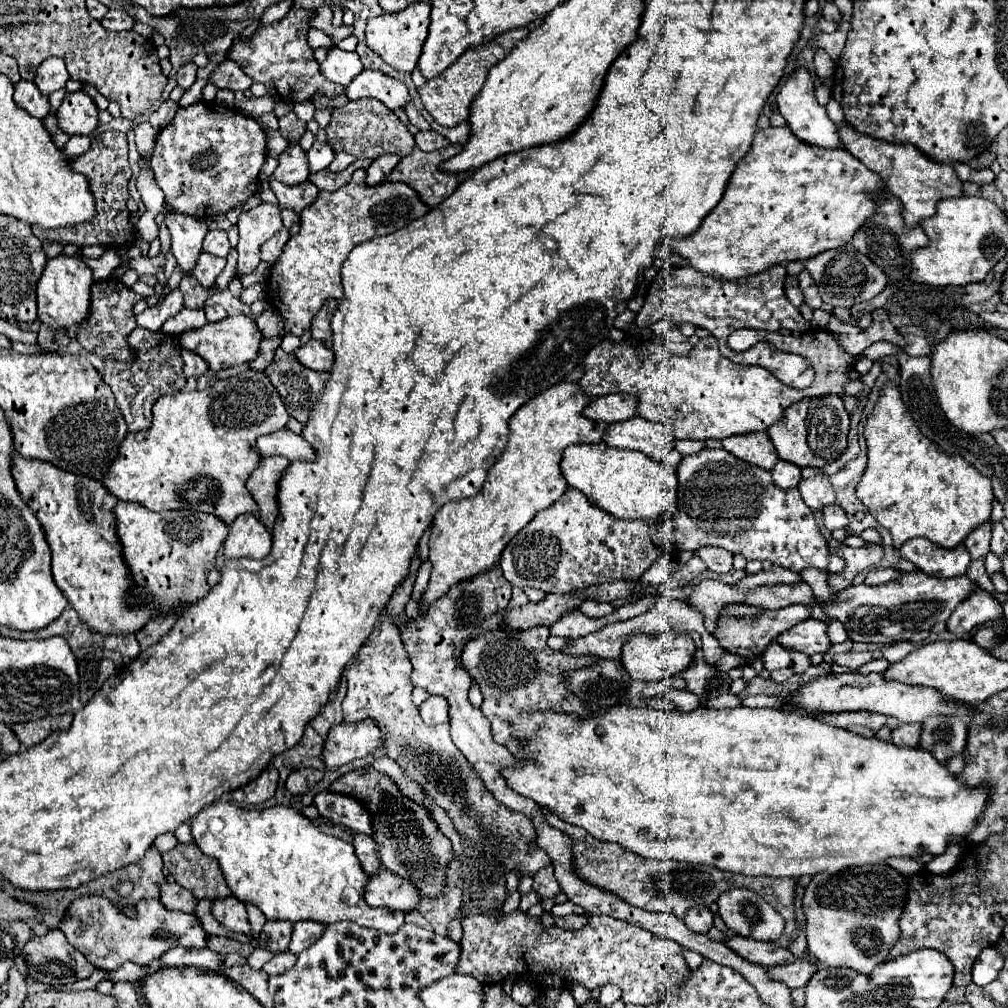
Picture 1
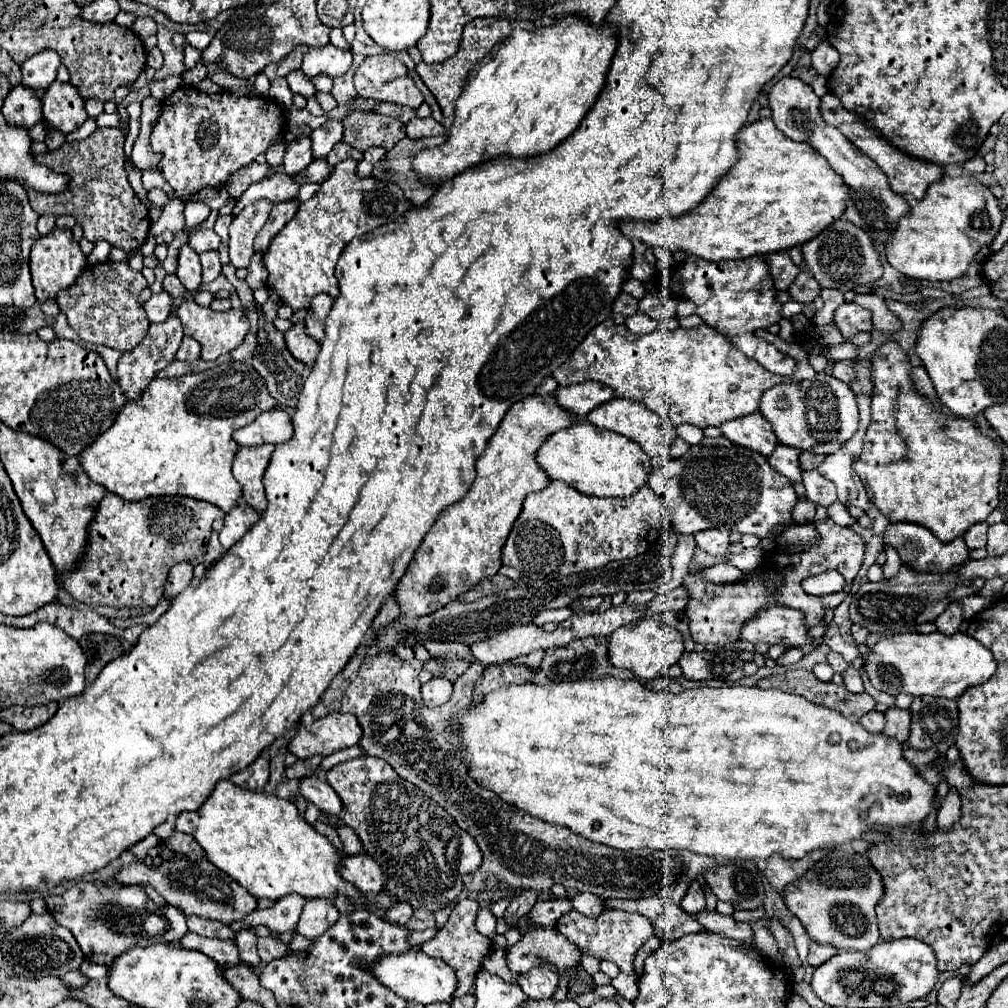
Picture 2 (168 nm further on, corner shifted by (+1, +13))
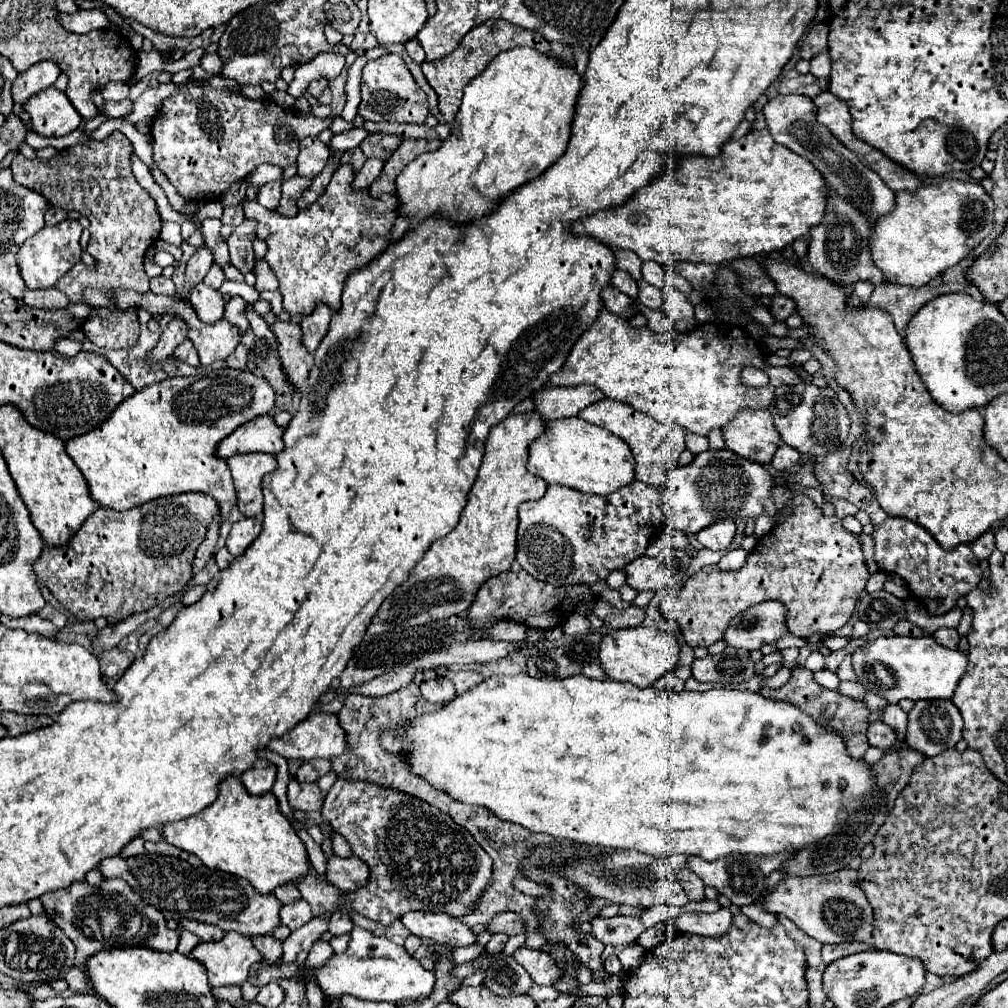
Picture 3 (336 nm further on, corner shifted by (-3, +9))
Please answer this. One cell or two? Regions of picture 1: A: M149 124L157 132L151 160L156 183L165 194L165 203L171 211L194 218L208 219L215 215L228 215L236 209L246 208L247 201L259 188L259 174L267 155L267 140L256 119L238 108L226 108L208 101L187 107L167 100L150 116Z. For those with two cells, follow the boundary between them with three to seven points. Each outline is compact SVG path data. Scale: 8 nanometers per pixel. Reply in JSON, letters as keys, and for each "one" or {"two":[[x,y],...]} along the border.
{"A":{"two":[[179,107],[172,119],[157,133]]}}

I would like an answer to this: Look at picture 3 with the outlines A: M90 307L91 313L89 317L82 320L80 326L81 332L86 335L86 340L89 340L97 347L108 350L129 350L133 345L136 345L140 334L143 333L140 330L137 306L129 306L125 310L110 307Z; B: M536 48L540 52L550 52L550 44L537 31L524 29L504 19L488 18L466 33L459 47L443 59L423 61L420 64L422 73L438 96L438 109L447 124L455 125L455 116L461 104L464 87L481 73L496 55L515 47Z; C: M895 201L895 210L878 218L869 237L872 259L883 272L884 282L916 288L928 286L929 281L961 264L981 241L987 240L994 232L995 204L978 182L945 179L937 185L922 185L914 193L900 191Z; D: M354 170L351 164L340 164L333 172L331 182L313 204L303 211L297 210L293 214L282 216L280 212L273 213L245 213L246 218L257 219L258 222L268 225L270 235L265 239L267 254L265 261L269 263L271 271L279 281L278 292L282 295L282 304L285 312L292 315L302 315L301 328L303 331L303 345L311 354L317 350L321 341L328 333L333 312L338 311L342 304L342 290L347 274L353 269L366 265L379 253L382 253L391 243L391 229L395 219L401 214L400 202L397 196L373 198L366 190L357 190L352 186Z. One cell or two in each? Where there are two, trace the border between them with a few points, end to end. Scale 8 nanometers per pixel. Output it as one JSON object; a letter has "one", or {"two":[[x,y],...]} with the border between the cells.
{"A":"one","B":"one","C":"one","D":{"two":[[332,312],[324,302],[320,301],[308,314],[303,316]]}}

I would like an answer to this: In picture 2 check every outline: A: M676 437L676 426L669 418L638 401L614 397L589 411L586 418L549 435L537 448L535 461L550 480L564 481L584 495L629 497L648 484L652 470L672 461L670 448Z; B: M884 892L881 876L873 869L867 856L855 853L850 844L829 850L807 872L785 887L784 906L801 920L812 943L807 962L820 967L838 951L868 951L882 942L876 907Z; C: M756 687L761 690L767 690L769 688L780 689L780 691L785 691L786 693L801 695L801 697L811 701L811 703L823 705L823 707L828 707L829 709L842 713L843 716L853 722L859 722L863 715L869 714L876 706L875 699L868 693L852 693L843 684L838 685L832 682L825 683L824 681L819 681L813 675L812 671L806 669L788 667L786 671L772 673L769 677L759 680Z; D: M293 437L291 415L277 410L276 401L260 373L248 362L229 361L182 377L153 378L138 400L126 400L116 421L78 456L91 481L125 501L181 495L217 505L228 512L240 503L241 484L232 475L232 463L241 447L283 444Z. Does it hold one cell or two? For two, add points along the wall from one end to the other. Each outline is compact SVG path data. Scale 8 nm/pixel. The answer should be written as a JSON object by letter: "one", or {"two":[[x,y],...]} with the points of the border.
{"A":{"two":[[585,420],[596,424],[600,428],[624,434],[634,440],[648,457],[651,470]]},"B":{"two":[[812,942],[832,944],[838,950]]},"C":"one","D":{"two":[[275,408],[261,412],[232,435],[232,439],[239,448]]}}

